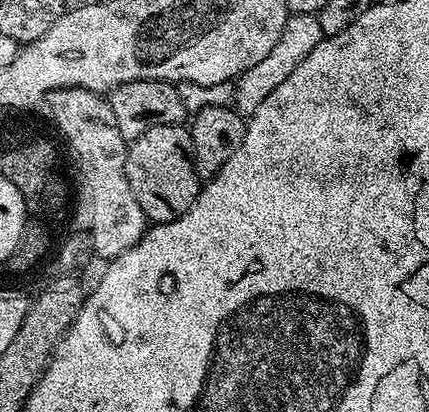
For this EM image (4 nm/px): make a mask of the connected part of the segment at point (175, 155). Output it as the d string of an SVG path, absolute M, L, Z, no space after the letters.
M162 123L145 129L141 137L130 140L125 161L125 173L141 205L144 215L152 224L168 223L181 217L197 201L201 180L195 171L191 156L191 133L186 126Z

